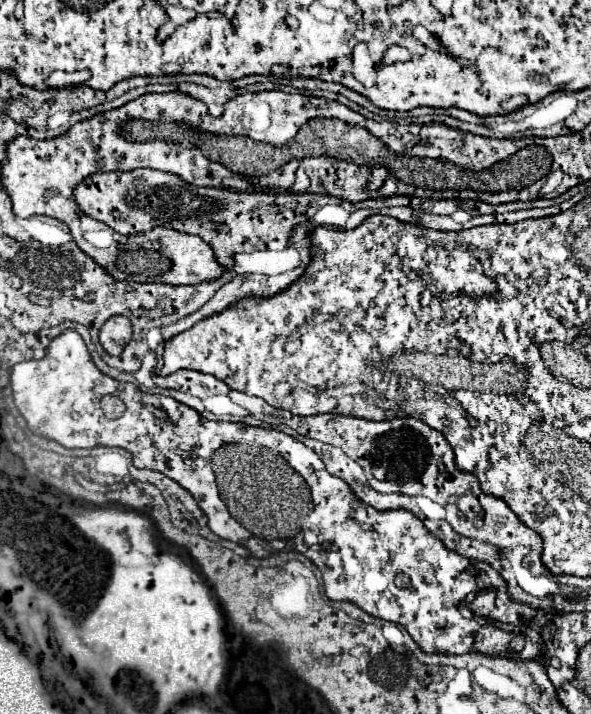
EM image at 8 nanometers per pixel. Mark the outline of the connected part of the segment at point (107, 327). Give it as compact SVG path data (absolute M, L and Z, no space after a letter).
M121 315L111 317L100 329L100 341L110 355L120 355L131 339L131 322Z

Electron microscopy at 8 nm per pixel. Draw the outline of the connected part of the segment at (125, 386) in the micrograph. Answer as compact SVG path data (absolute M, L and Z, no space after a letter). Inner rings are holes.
M66 329L54 337L42 359L16 363L12 369L12 389L14 403L34 433L54 439L64 447L88 449L94 445L106 445L128 449L132 453L134 467L162 471L164 475L170 475L170 479L182 483L182 487L186 487L198 501L200 509L208 517L210 529L218 537L246 547L250 533L226 511L210 467L212 453L220 447L218 429L230 429L230 423L204 419L198 411L172 397L142 393L132 383L104 375L94 365L84 339L74 329ZM108 393L118 395L124 403L124 415L118 419L104 417L100 409L100 399Z

